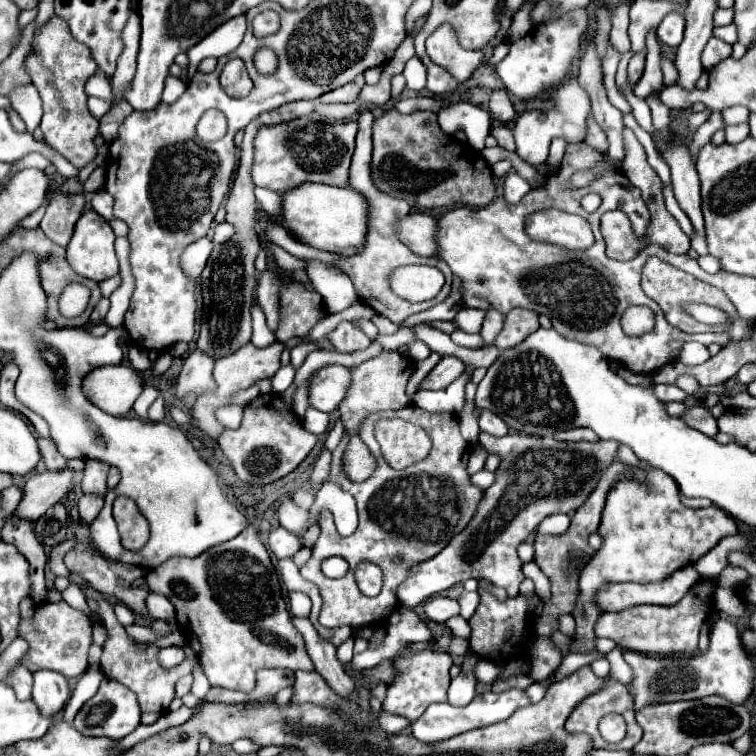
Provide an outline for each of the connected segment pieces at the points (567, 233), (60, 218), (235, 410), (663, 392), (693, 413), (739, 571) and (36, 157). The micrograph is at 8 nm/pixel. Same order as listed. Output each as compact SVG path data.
M556 208L532 214L526 222L526 232L534 240L552 242L568 250L586 250L590 244L594 244L594 236L586 218L566 214Z
M56 192L46 208L40 228L52 242L66 246L72 238L74 224L80 218L82 210L84 210L84 194Z
M224 406L224 408L218 408L216 418L224 428L238 428L242 420L242 410L244 410L242 406Z
M656 384L656 386L654 386L654 394L656 394L658 400L662 400L662 402L684 402L684 400L686 400L686 392L680 390L678 386Z
M698 404L694 408L688 408L682 416L682 420L686 420L686 424L690 424L692 428L698 428L702 434L714 438L718 434L718 424L716 418L710 414L710 408L706 408L704 404Z
M730 564L718 576L718 586L722 586L722 588L738 588L746 578L748 578L748 572L744 568L738 568L738 566Z
M28 154L28 156L24 156L22 160L18 160L18 162L14 162L14 164L12 164L12 168L10 168L8 176L2 180L2 186L6 186L6 184L10 182L10 178L12 178L16 172L20 172L20 170L26 170L26 168L46 170L48 166L50 166L50 162L48 162L44 156L40 156L40 154Z

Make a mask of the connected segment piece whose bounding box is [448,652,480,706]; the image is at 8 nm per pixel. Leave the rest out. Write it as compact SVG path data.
M470 652L466 654L466 660L464 660L464 666L462 666L460 676L452 678L450 688L448 688L448 702L450 704L454 704L454 706L466 706L474 698L476 678L474 678L474 672L472 672L472 666L470 664L476 664L478 660L480 660L478 656L474 656Z

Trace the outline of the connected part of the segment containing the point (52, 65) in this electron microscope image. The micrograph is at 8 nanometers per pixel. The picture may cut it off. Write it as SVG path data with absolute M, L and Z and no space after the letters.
M56 16L38 30L32 46L34 52L26 60L26 70L44 102L44 116L40 124L44 142L56 148L74 166L84 168L98 156L98 148L94 144L94 138L98 136L98 120L86 108L84 94L84 84L98 70L98 66L94 64L88 46L76 42L70 36L68 24Z

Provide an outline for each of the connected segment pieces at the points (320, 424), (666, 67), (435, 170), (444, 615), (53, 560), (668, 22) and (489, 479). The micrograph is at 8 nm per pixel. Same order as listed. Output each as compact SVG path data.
M310 408L310 412L306 412L302 424L312 434L324 434L324 432L328 432L330 416L324 414L324 412L320 412L320 410L316 410L316 408Z
M662 54L660 64L662 64L663 81L665 86L674 85L678 80L678 70L674 68L674 62L668 60L668 58Z
M394 108L374 120L372 180L376 188L394 198L412 202L416 210L472 206L482 208L496 196L492 170L478 150L458 142L438 128L434 112L398 114Z
M432 596L424 604L424 614L432 622L446 622L452 616L460 614L460 604L454 598L444 598L444 596Z
M70 538L52 548L52 552L50 552L50 562L48 562L48 564L50 564L50 570L52 570L54 576L68 576L68 574L70 574L68 568L66 568L66 564L64 564L64 554L66 554L70 548L72 548L72 546L70 546Z
M670 12L658 26L658 38L668 46L678 46L684 36L684 16Z
M480 470L476 474L472 474L472 482L480 488L490 488L490 484L494 482L494 472L488 472L488 470Z

